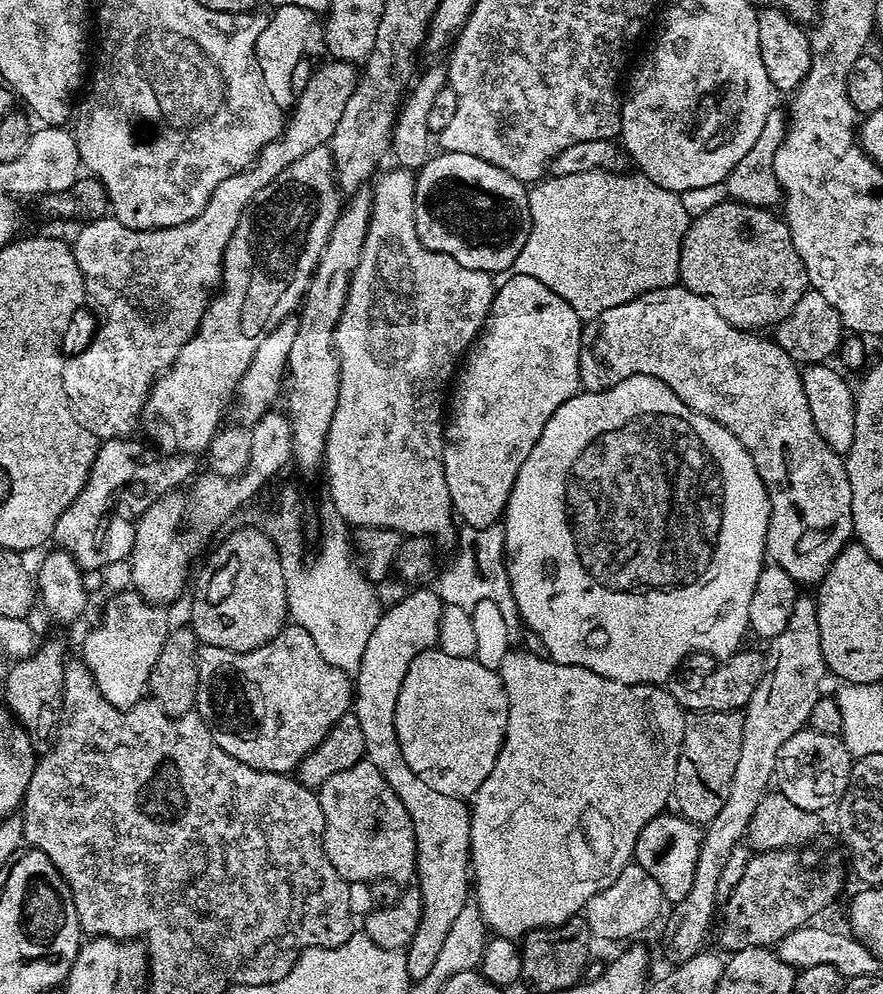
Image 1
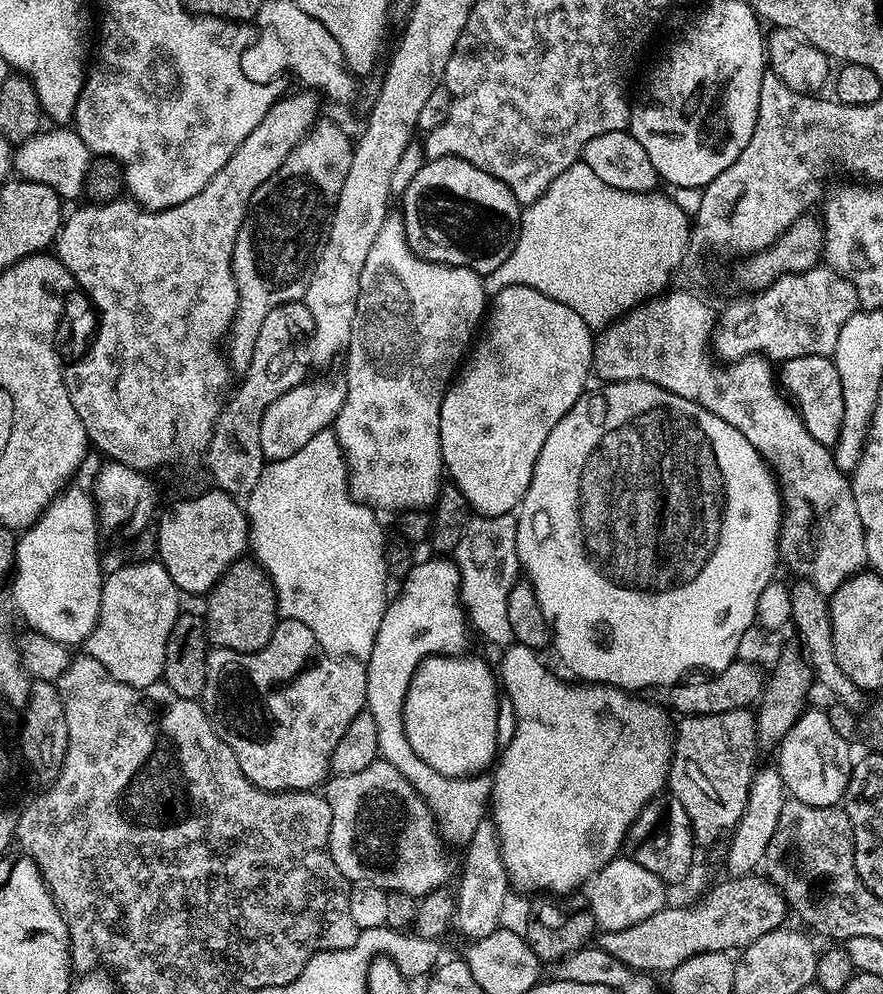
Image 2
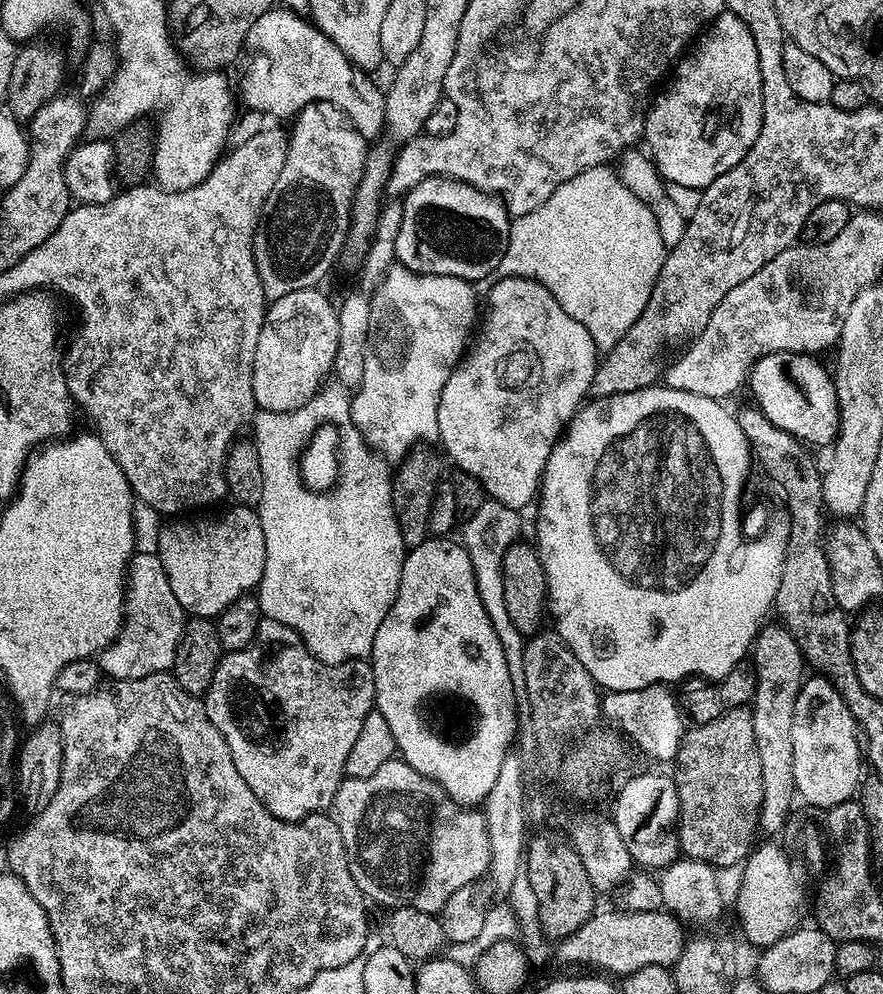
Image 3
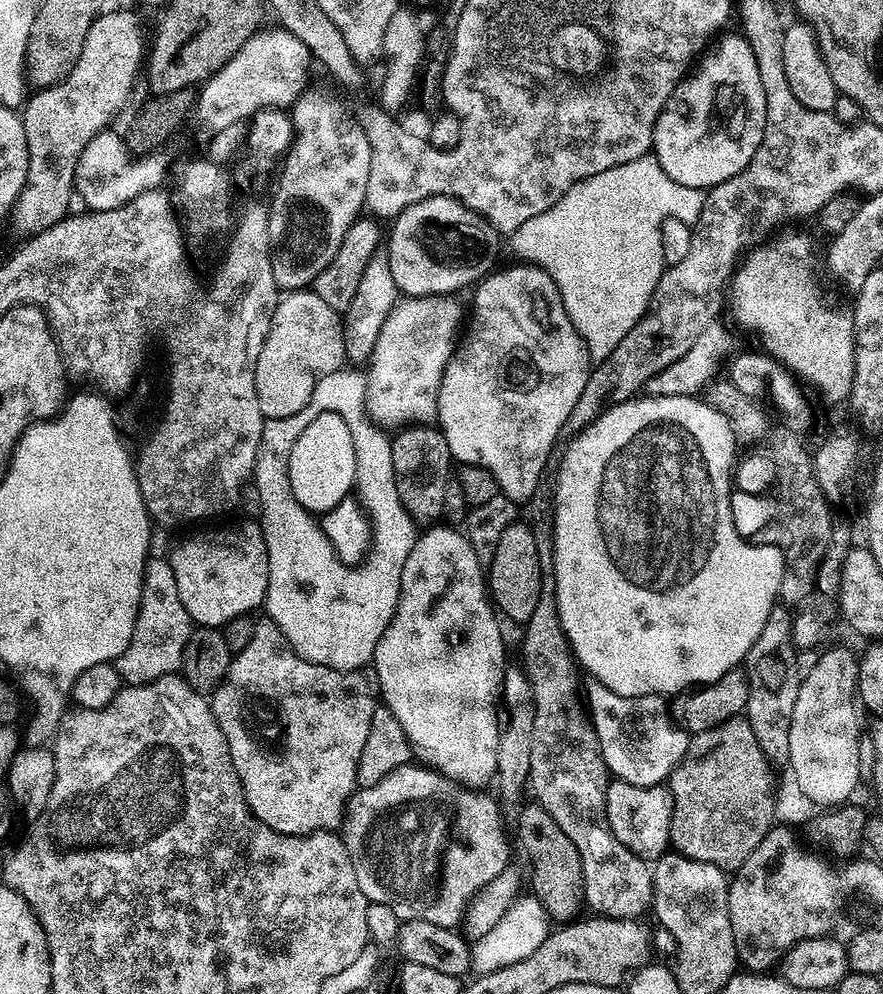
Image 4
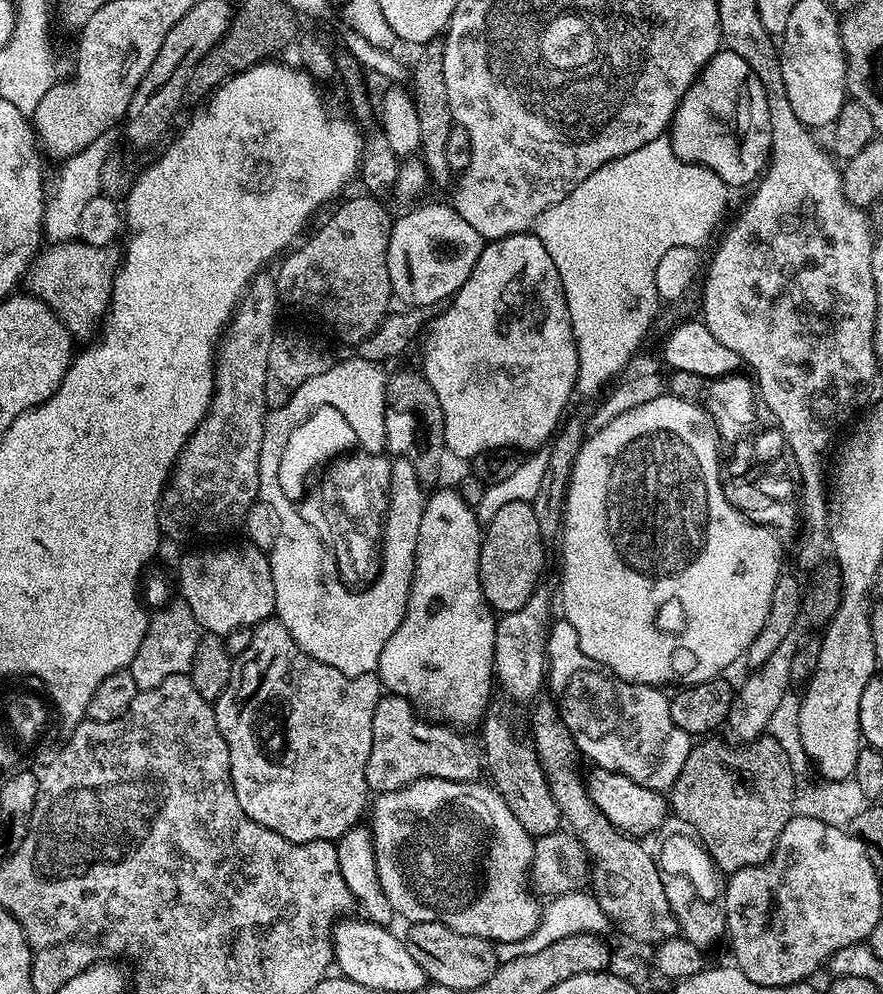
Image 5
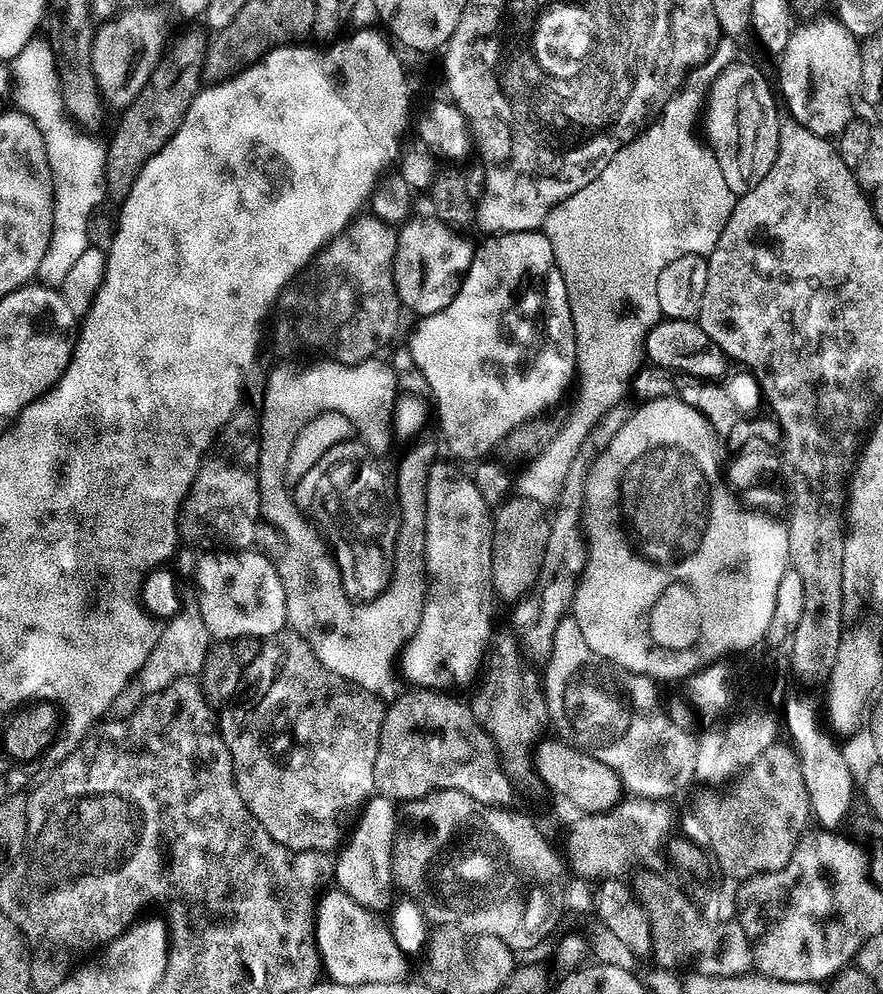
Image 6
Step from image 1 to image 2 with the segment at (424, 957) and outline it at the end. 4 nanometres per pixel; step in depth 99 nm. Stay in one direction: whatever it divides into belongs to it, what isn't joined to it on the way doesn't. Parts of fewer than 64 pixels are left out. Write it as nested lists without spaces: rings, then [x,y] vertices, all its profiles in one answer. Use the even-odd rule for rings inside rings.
[[[432,558],[436,560],[424,560],[416,562],[409,574],[399,585],[400,593],[393,595],[388,601],[388,609],[382,614],[382,626],[378,626],[378,638],[374,642],[374,650],[366,662],[368,677],[366,678],[366,710],[374,714],[374,722],[378,726],[378,750],[379,759],[390,762],[414,790],[426,802],[426,806],[432,812],[439,828],[441,836],[449,845],[460,844],[466,846],[474,837],[478,824],[486,819],[490,810],[492,798],[492,778],[488,774],[479,774],[464,777],[447,777],[440,774],[418,758],[409,739],[406,738],[406,730],[403,729],[403,703],[406,702],[407,688],[419,664],[428,656],[455,656],[467,653],[468,632],[470,633],[470,621],[460,602],[460,572],[456,568],[455,559]]]

